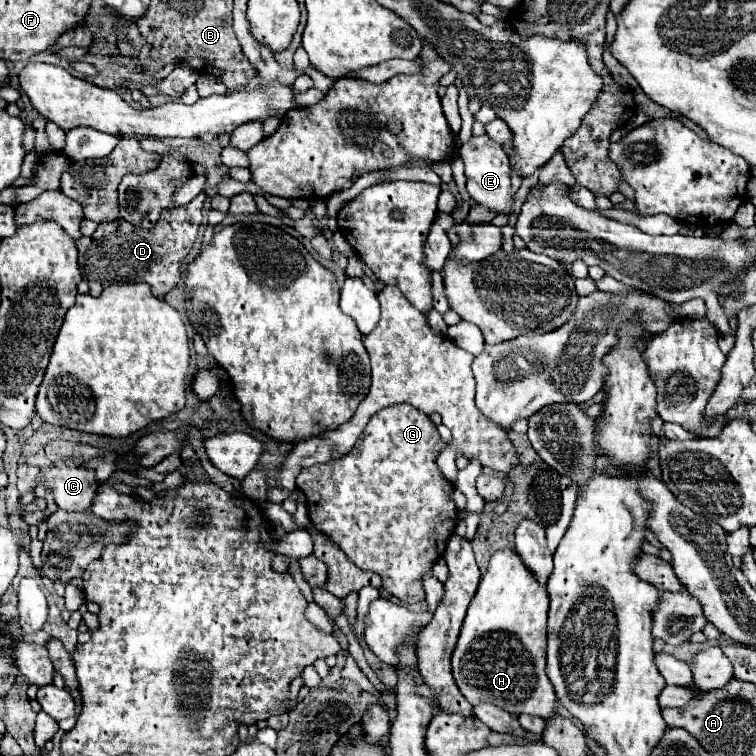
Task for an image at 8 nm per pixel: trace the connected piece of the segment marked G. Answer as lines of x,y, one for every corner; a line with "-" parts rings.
395,404
375,414
365,432
359,436
351,452
337,462
319,464
301,470
297,488
307,496
307,514
311,524
331,538
345,556
361,570
377,572
383,578
383,588
405,604
425,600
423,576
443,556
445,546
459,522
459,510
451,498
453,484
439,474
435,464
439,452
447,446
437,426
409,404

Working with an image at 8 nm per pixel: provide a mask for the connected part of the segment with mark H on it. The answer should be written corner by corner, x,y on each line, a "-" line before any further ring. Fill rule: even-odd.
511,550
495,552
469,604
465,622
461,626
461,634
451,654
451,670
453,670
455,684
459,686
461,694
469,700
471,706
475,706
475,702
491,702
515,716
533,714
543,720
551,720
557,716
555,690
545,674
547,608
549,608
547,590
535,582
535,576
519,560
519,556

